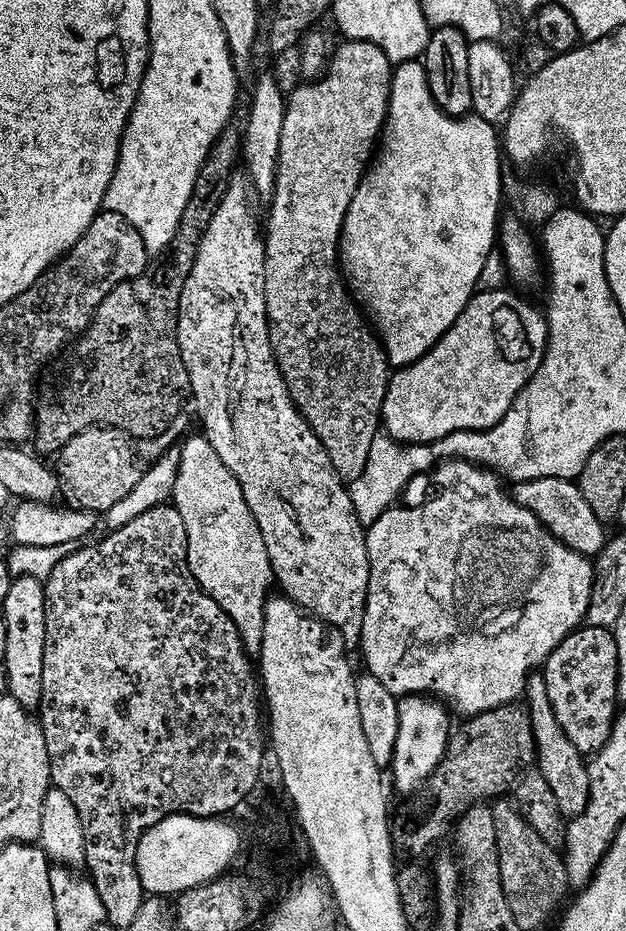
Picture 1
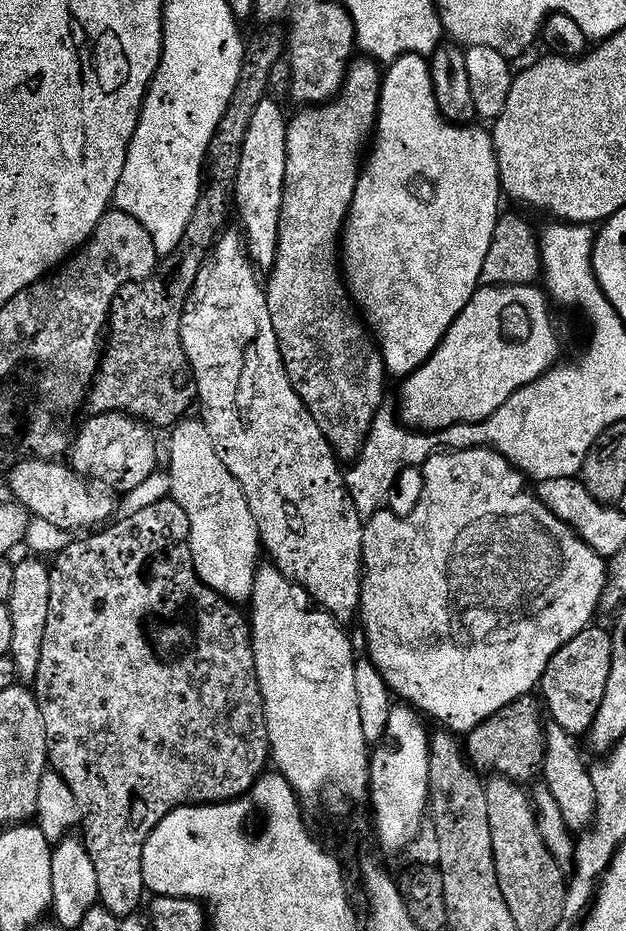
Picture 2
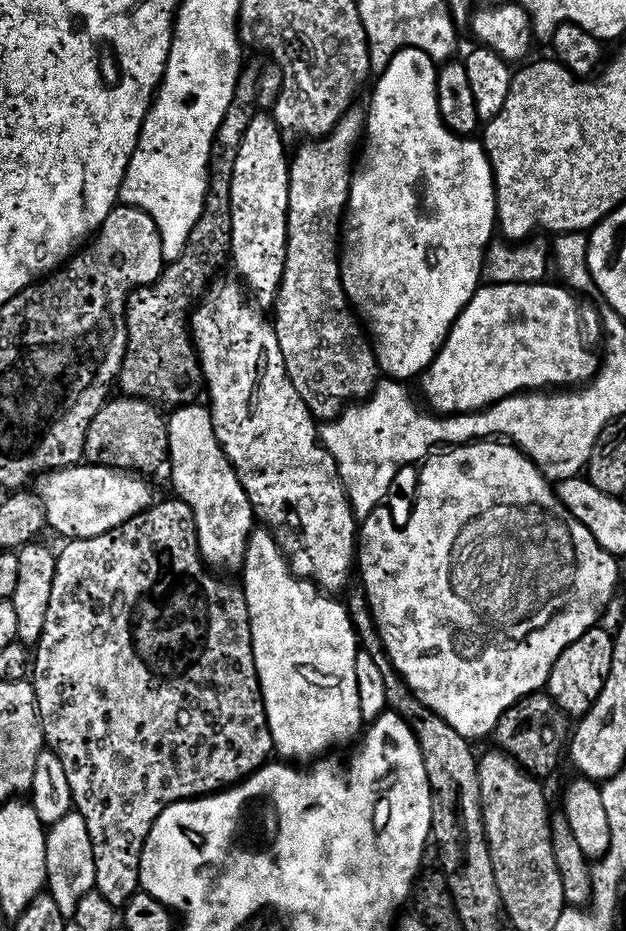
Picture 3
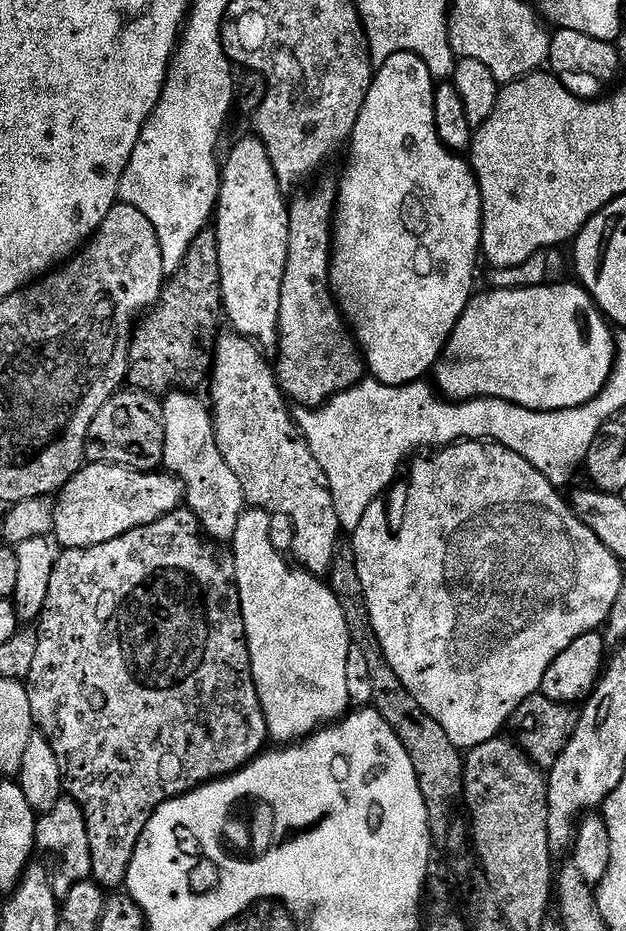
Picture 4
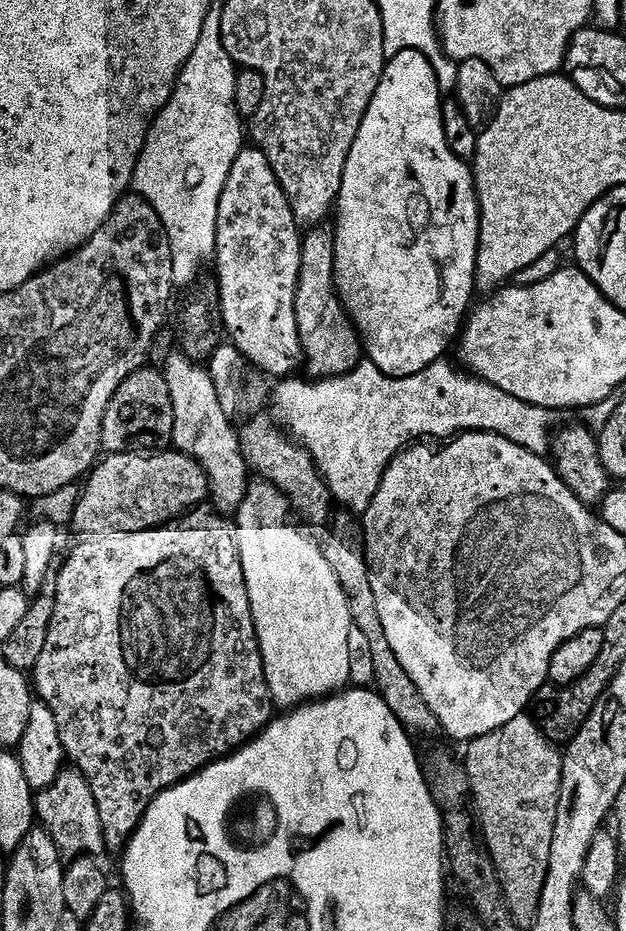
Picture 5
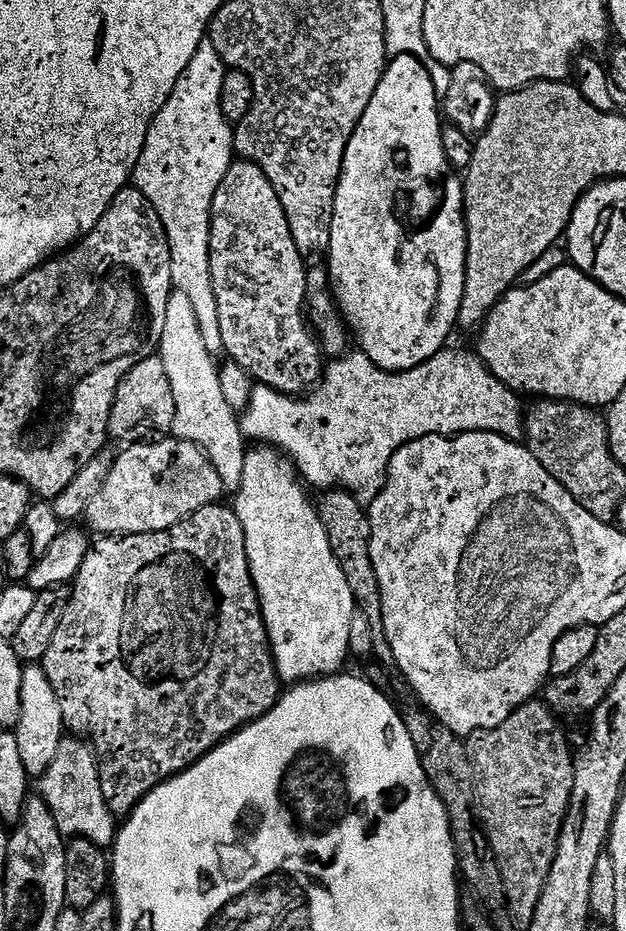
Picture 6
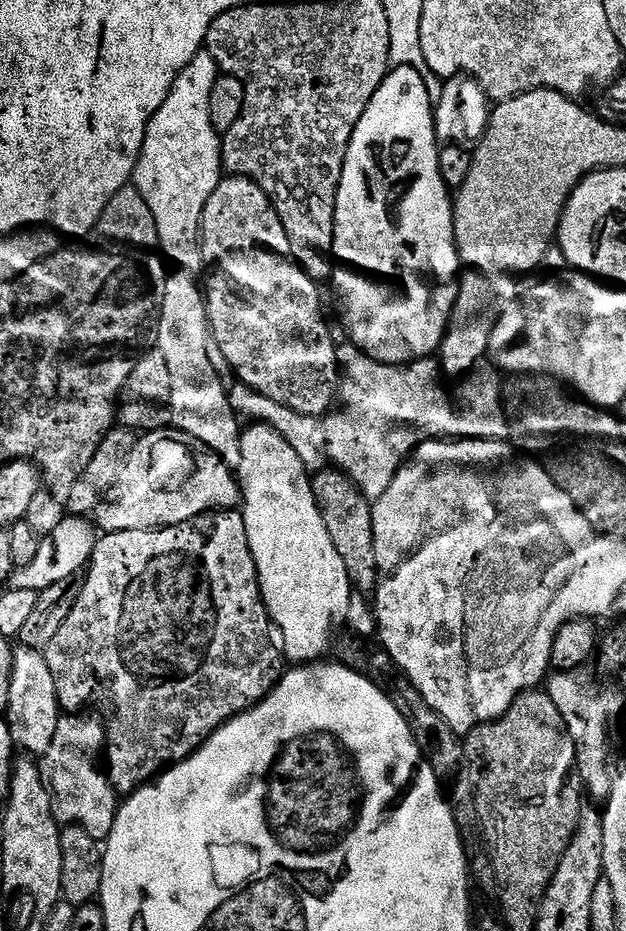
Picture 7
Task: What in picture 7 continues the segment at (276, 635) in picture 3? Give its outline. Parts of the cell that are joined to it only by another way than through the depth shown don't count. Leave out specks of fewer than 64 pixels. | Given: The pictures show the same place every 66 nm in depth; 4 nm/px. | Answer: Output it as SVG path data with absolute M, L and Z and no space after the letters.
M253 423L241 431L240 438L242 462L234 472L240 485L246 538L250 542L268 618L282 641L283 655L288 655L293 665L323 661L334 644L332 627L346 614L354 595L346 565L342 563L338 550L334 550L334 542L330 542L326 522L322 522L322 514L314 502L310 470L302 458L298 458L298 450L294 450L294 446L290 446L290 442L268 424Z

